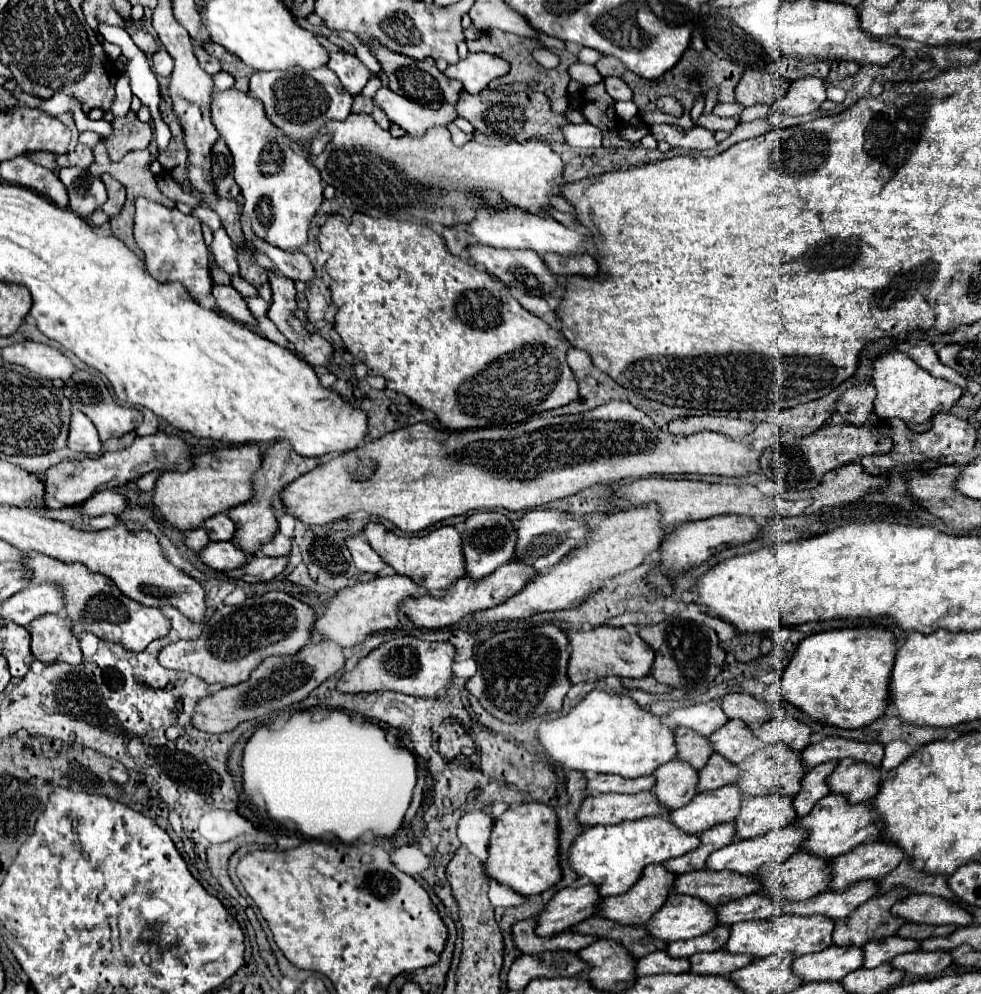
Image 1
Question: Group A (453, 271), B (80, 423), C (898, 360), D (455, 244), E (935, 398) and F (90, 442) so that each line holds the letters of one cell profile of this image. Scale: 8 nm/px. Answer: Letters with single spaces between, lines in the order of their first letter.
A
B F
C E
D

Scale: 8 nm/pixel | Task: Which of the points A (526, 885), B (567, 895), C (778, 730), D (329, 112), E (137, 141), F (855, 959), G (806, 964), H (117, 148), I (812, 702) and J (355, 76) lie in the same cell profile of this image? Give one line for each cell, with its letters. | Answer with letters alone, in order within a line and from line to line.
A
B
C
D
E H
F G
I
J

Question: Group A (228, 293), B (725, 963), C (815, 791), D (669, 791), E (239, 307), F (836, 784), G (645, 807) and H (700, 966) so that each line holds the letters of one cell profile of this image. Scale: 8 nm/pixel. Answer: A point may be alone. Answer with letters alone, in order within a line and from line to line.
A E
B H
C
D
F
G

